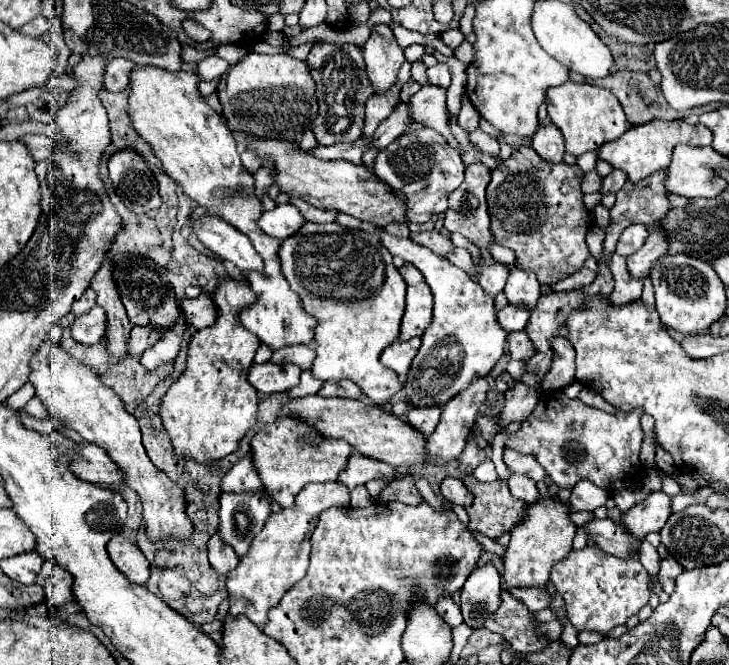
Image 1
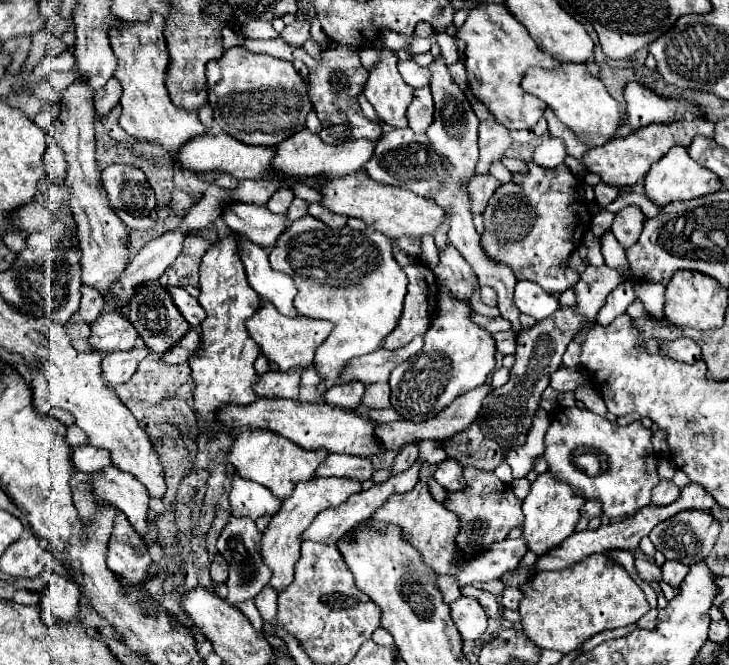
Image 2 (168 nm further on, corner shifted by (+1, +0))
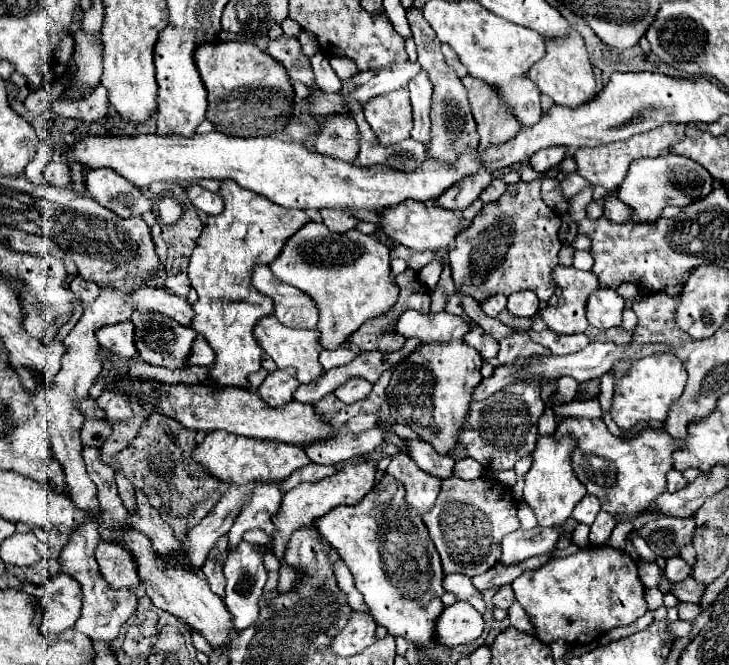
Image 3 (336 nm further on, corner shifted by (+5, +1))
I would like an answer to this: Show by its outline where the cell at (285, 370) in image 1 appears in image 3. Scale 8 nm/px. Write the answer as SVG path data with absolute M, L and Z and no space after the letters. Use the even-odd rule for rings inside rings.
M275 370L267 374L263 384L257 388L257 394L263 398L265 404L277 408L293 400L293 392L299 388L295 372L289 370Z

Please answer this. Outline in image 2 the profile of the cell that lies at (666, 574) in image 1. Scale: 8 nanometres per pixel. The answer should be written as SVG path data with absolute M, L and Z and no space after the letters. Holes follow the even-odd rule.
M665 561L661 565L661 573L663 573L663 581L669 583L671 587L679 587L679 583L685 579L685 575L689 573L687 565L681 565L677 561Z

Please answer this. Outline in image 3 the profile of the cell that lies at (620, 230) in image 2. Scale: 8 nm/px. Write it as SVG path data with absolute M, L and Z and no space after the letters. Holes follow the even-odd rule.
M615 192L605 194L603 200L605 200L605 218L609 218L611 222L627 222L629 220L629 210L625 208L625 204L621 204L617 200Z

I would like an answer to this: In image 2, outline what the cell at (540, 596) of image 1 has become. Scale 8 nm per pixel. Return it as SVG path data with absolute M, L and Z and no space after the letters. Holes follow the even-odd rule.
M505 587L501 605L503 605L505 609L513 609L513 611L517 611L519 605L521 605L521 599L523 599L523 591L521 591L519 587Z

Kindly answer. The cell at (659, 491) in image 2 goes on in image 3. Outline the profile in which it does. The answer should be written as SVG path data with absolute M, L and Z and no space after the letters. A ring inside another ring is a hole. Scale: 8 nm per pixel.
M671 470L671 472L669 472L669 476L667 476L667 488L669 488L669 492L681 490L681 488L685 488L687 484L689 484L689 482L683 478L681 472L677 472L677 470Z

